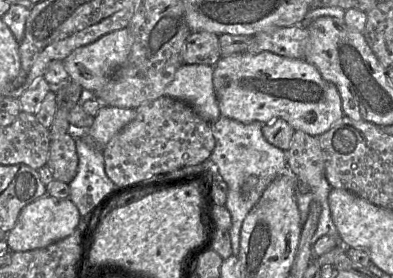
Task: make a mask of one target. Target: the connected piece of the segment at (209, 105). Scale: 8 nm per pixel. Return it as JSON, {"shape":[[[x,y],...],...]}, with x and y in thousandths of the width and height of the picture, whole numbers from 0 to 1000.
{"shape":[[[471,234],[445,263],[420,342],[483,378],[522,435],[542,446],[562,421],[542,309],[545,237]]]}

